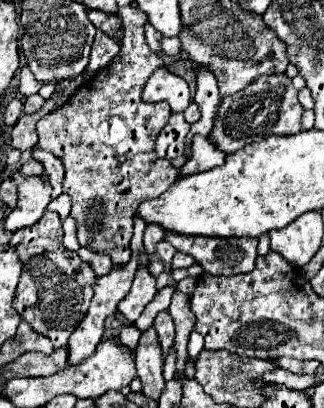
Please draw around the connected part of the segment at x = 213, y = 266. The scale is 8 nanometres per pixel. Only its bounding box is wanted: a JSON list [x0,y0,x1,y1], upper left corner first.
[164,231,258,275]

